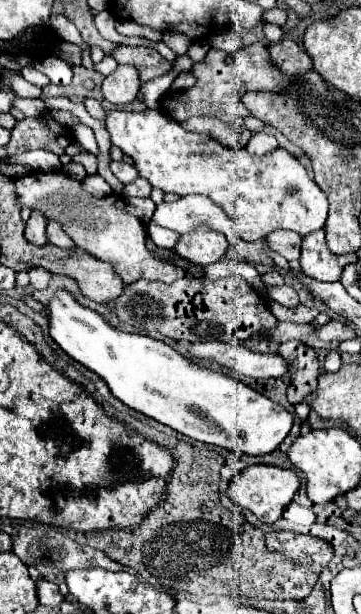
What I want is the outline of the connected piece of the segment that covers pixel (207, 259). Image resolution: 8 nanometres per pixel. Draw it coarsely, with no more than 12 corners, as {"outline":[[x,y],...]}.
{"outline":[[197,228],[179,238],[181,258],[207,266],[229,248],[221,232]]}

